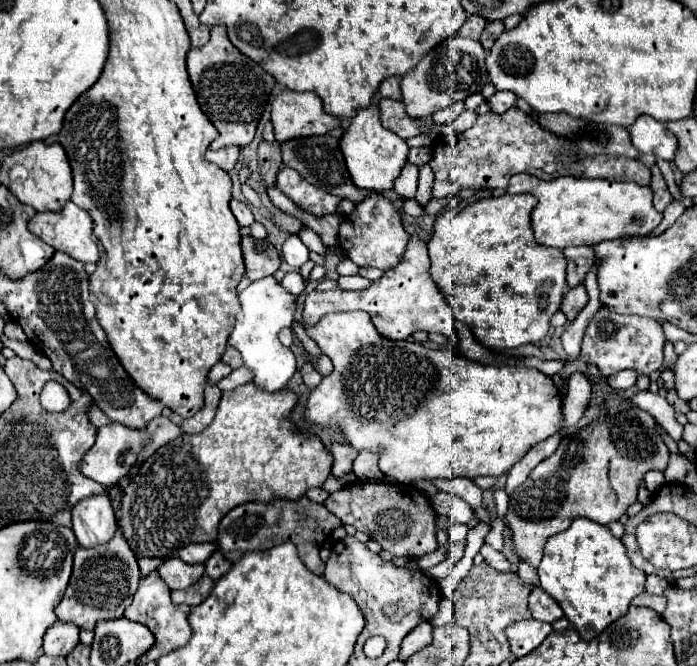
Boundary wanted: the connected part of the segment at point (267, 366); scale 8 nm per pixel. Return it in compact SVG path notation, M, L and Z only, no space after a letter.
M268 276L268 278L256 280L248 288L244 288L238 294L238 300L240 300L242 312L234 324L232 334L248 334L248 342L240 340L240 342L232 342L232 346L240 350L244 366L254 374L252 382L258 388L262 388L264 392L278 392L288 384L288 380L296 372L296 358L294 358L292 350L282 346L278 340L278 332L284 326L292 326L292 322L294 322L296 298L290 292L286 292L274 280L274 276Z

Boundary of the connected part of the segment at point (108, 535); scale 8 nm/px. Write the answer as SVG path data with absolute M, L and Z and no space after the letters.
M108 494L90 496L72 508L72 530L82 548L108 544L116 532L114 508Z

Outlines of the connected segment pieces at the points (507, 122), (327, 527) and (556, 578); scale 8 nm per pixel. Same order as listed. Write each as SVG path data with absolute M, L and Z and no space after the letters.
M512 106L504 114L488 112L478 116L474 128L452 134L440 136L434 142L432 152L432 172L434 172L434 186L432 198L448 198L464 188L484 190L484 188L506 188L510 176L528 172L542 180L554 180L558 176L584 176L584 178L610 178L610 180L624 180L636 182L640 186L650 184L650 170L638 158L624 158L624 156L580 156L576 164L574 146L568 138L560 138L548 130L544 130L532 116L524 114L518 106Z
M306 496L290 502L290 500L276 500L270 504L248 502L230 510L218 524L218 550L224 552L224 558L232 564L238 562L246 552L270 550L278 544L292 542L298 550L298 558L304 562L308 570L316 576L324 574L324 562L320 560L319 552L324 542L332 532L342 525L342 522L329 512L324 504L310 502Z
M584 518L574 520L568 530L548 540L538 576L540 586L560 604L584 640L596 638L608 624L624 616L632 600L646 590L646 574L632 566L620 538L612 536L606 526Z

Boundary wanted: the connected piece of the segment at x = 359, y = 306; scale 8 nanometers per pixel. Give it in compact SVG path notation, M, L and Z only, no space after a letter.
M410 238L408 248L404 252L404 260L396 268L388 270L380 280L372 282L370 288L356 290L356 292L342 290L342 288L310 292L306 296L302 322L304 322L304 326L312 326L324 314L340 312L340 310L368 312L372 316L376 330L390 340L406 340L416 330L436 332L450 340L455 332L456 320L452 318L452 312L450 312L440 288L436 288L436 282L430 276L430 258L426 254L426 244L418 238Z

